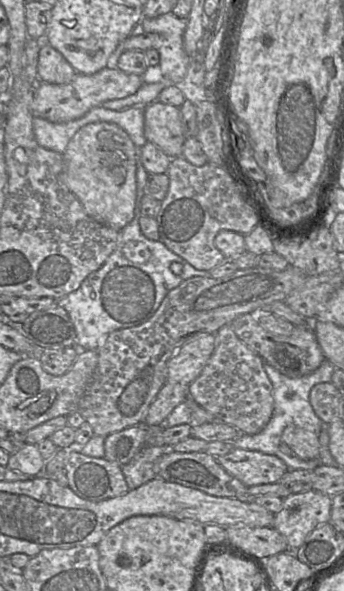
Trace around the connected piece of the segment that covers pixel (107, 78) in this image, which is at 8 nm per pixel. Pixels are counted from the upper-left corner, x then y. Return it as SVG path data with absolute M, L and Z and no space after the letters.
M112 64L91 75L78 73L67 84L37 82L34 89L32 114L34 117L40 117L53 123L72 121L82 117L92 108L101 106L103 102L135 94L142 85L141 75L125 73Z

